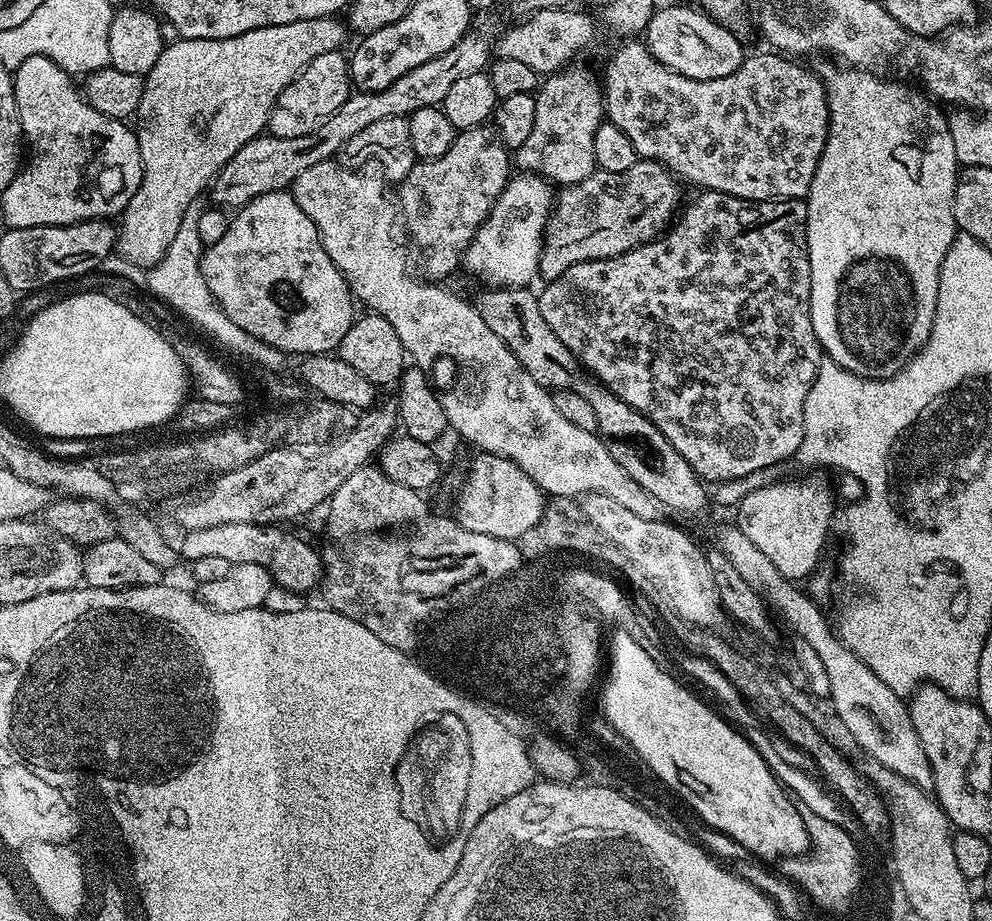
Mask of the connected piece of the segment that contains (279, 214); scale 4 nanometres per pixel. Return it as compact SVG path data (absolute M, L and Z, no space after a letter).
M288 190L262 194L239 209L229 219L222 239L205 247L200 273L230 322L285 354L297 352L297 357L303 358L335 353L354 319L354 297L348 283L334 266L330 254L326 254L314 222L306 218L302 206L298 206Z

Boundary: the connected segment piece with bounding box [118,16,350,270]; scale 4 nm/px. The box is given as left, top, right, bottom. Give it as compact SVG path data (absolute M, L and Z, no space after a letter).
M323 16L322 18L306 18L298 22L286 22L278 26L262 26L258 30L250 30L246 34L238 34L234 38L226 38L225 40L176 38L173 44L171 41L165 46L162 54L158 54L158 62L154 62L154 66L144 77L142 102L138 102L138 110L134 117L134 131L142 158L142 182L138 186L134 198L130 198L130 202L124 207L124 211L119 217L118 252L121 252L130 263L137 264L141 270L147 270L153 264L159 262L166 254L166 250L170 250L170 242L174 242L174 238L178 234L178 226L182 226L182 218L193 207L192 203L195 202L196 195L203 188L205 191L211 185L217 174L222 170L222 166L226 166L226 162L230 162L230 158L234 158L234 154L238 154L238 150L242 150L242 146L246 146L246 142L250 142L267 129L268 119L273 106L276 104L278 94L282 94L282 90L286 90L286 86L290 86L292 79L304 71L305 64L309 64L314 58L318 58L318 54L341 51L345 47L343 44L347 36L350 36L350 32L343 19L336 16Z

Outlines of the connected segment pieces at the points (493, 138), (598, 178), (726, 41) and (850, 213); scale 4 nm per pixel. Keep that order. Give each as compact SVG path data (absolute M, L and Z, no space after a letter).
M481 126L479 128L466 128L457 131L456 141L450 146L450 150L446 150L446 154L442 154L442 158L434 158L433 160L420 160L412 169L410 174L406 174L406 178L399 181L398 188L400 188L400 200L398 196L398 204L402 209L402 220L408 223L408 232L412 235L414 243L420 247L420 260L424 263L423 275L432 282L444 282L444 279L451 274L455 268L459 269L462 264L462 257L464 252L468 248L468 244L474 238L474 234L482 226L482 222L490 214L490 210L494 206L494 202L502 194L502 190L510 179L510 171L508 172L508 164L510 168L510 152L509 149L504 147L504 143L500 141L499 136L496 135L495 131L491 127Z
M637 159L636 164L627 170L596 169L582 182L563 185L555 195L552 212L548 215L547 224L544 227L543 250L540 251L539 258L539 277L547 282L560 277L570 266L578 265L582 261L618 257L632 248L657 239L673 223L681 207L679 187L681 188L681 185L677 177L673 176L667 168L662 167L657 160L642 159Z
M672 4L669 8L657 7L646 29L646 43L650 54L658 58L670 70L695 80L726 78L742 66L746 49L733 29L713 20L699 7L687 8L684 4Z
M824 64L818 68L818 75L824 81L824 89L828 95L828 137L806 197L810 258L810 322L827 359L833 360L848 372L865 376L868 380L888 380L891 376L898 375L915 358L917 352L923 350L924 343L932 333L938 306L938 282L942 262L946 258L946 250L950 250L958 234L954 218L954 190L958 179L958 163L945 109L933 97L908 82L891 84L888 81L891 79L881 78L877 73L863 68L832 64Z

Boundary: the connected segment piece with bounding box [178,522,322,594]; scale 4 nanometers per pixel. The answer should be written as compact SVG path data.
M226 522L224 526L210 526L207 530L194 530L187 533L184 541L178 544L178 552L185 561L216 556L226 558L231 564L254 562L268 571L277 585L288 591L308 594L312 587L322 580L322 565L319 551L311 548L300 536L284 532L283 527L274 524L255 524L254 522Z

